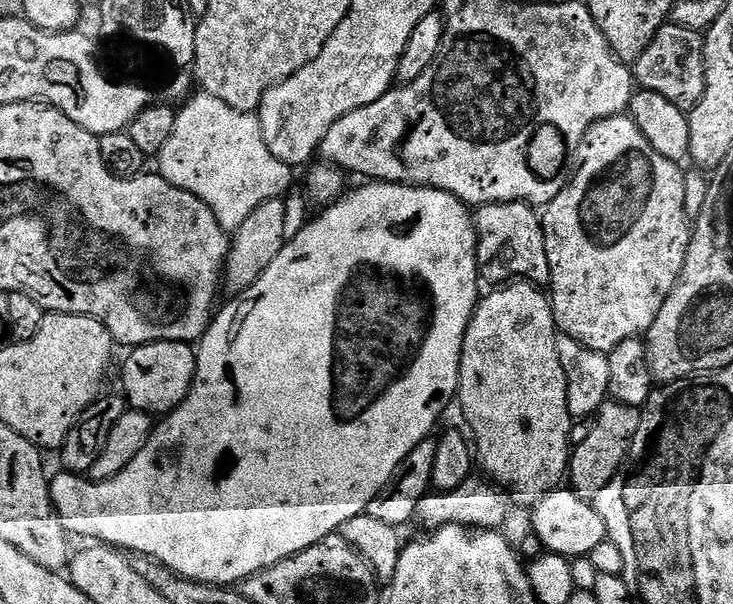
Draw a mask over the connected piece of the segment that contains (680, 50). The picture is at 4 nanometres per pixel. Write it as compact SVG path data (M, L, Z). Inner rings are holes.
M665 22L637 58L634 80L643 91L662 94L666 102L691 110L704 93L704 36L686 26Z

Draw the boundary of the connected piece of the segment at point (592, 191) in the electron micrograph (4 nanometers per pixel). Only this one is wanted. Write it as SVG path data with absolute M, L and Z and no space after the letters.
M631 115L611 116L586 130L582 142L575 150L574 159L570 164L570 175L568 184L558 195L547 204L542 212L542 223L544 225L544 237L546 238L546 258L550 266L550 299L552 302L552 316L556 319L556 327L561 333L568 335L575 342L592 351L612 352L614 346L618 346L627 340L635 340L643 337L658 318L658 310L662 310L662 302L670 294L670 290L678 282L682 266L686 262L688 243L692 240L693 225L686 214L686 196L684 190L684 172L681 165L670 158L662 158L650 142L638 130Z

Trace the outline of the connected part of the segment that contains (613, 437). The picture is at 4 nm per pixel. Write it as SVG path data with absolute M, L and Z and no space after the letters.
M608 398L597 409L594 415L594 427L586 442L573 447L570 452L570 463L567 475L572 476L571 487L581 494L594 494L602 490L614 478L614 474L623 468L624 461L628 458L628 447L632 445L634 434L640 425L641 409L631 408L619 404L617 400Z

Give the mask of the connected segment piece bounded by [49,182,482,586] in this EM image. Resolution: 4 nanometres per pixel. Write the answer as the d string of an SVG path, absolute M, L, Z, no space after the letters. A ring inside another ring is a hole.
M364 182L361 184L364 185L357 192L345 191L339 200L332 201L321 211L324 212L321 216L313 215L305 224L304 229L285 243L283 250L278 254L278 258L274 258L274 262L270 262L270 266L266 266L264 273L245 292L239 293L233 304L228 304L225 308L223 305L213 315L212 325L208 327L204 337L198 341L196 373L194 374L194 382L190 386L190 394L186 394L186 398L181 404L153 427L146 446L142 446L142 450L138 450L138 458L134 458L134 462L130 462L130 466L126 466L126 470L122 470L122 474L118 474L109 480L97 480L95 482L83 475L63 470L57 471L57 476L53 475L51 477L49 481L51 501L54 502L54 506L58 510L58 518L62 518L62 526L73 537L85 536L88 539L85 541L88 542L103 542L128 552L141 552L158 562L162 562L162 566L170 566L170 570L174 570L180 576L185 576L191 580L221 586L236 586L239 585L241 580L250 578L254 574L258 574L262 570L266 570L310 546L314 546L314 542L339 533L343 524L350 522L350 518L367 512L368 504L379 494L382 486L386 486L386 482L390 482L390 478L394 474L394 470L398 470L402 458L406 458L406 454L410 454L410 450L414 450L414 446L418 446L423 440L427 440L433 435L432 427L439 422L440 415L447 410L448 403L451 400L453 403L454 397L457 395L460 386L460 359L464 349L464 335L470 326L472 315L476 312L478 303L476 291L482 288L480 271L476 269L477 238L474 216L469 205L464 204L454 194L443 192L437 188L422 188L414 184L390 184L387 182Z

